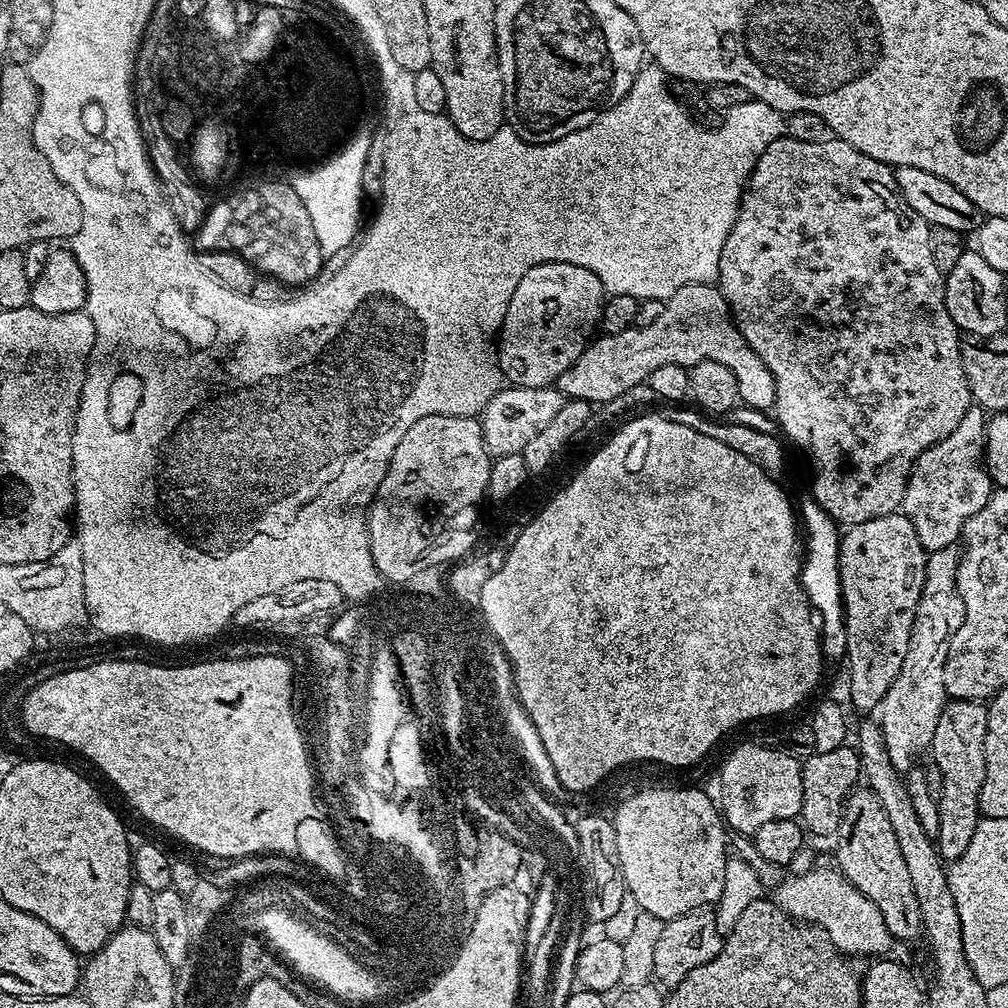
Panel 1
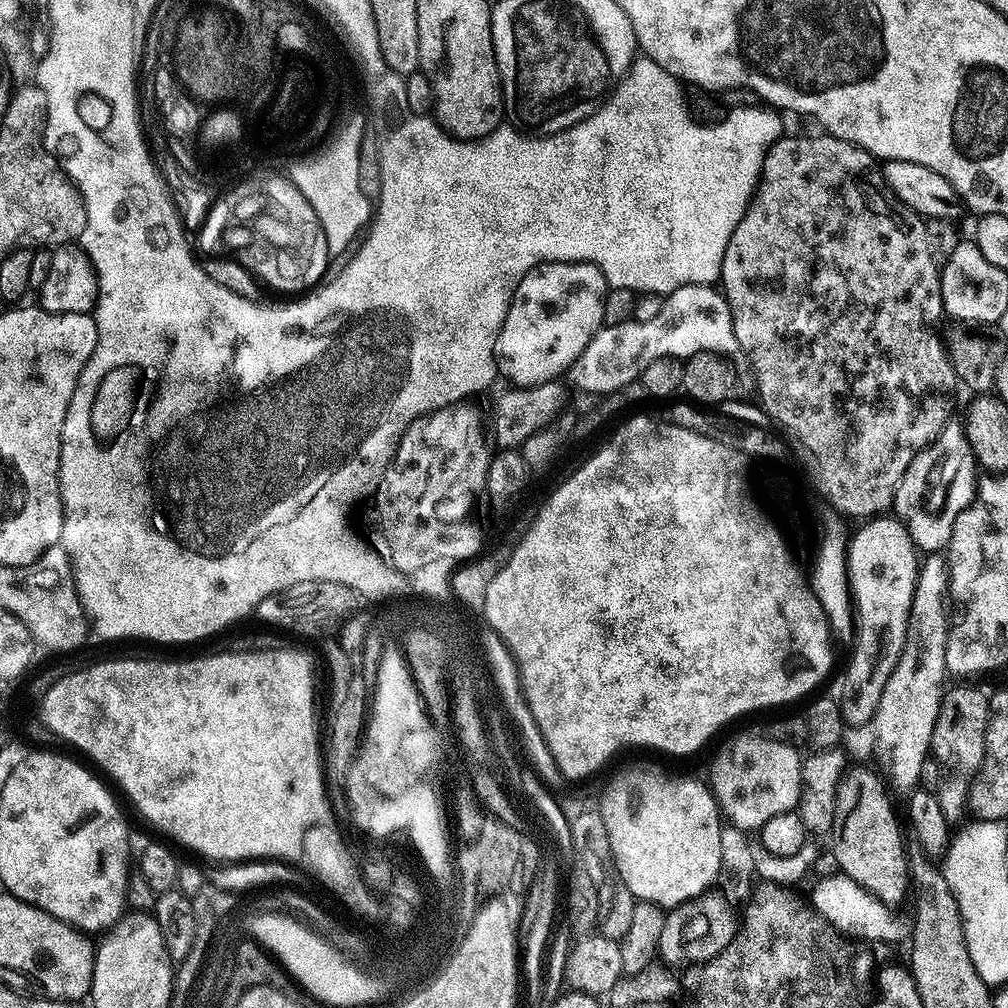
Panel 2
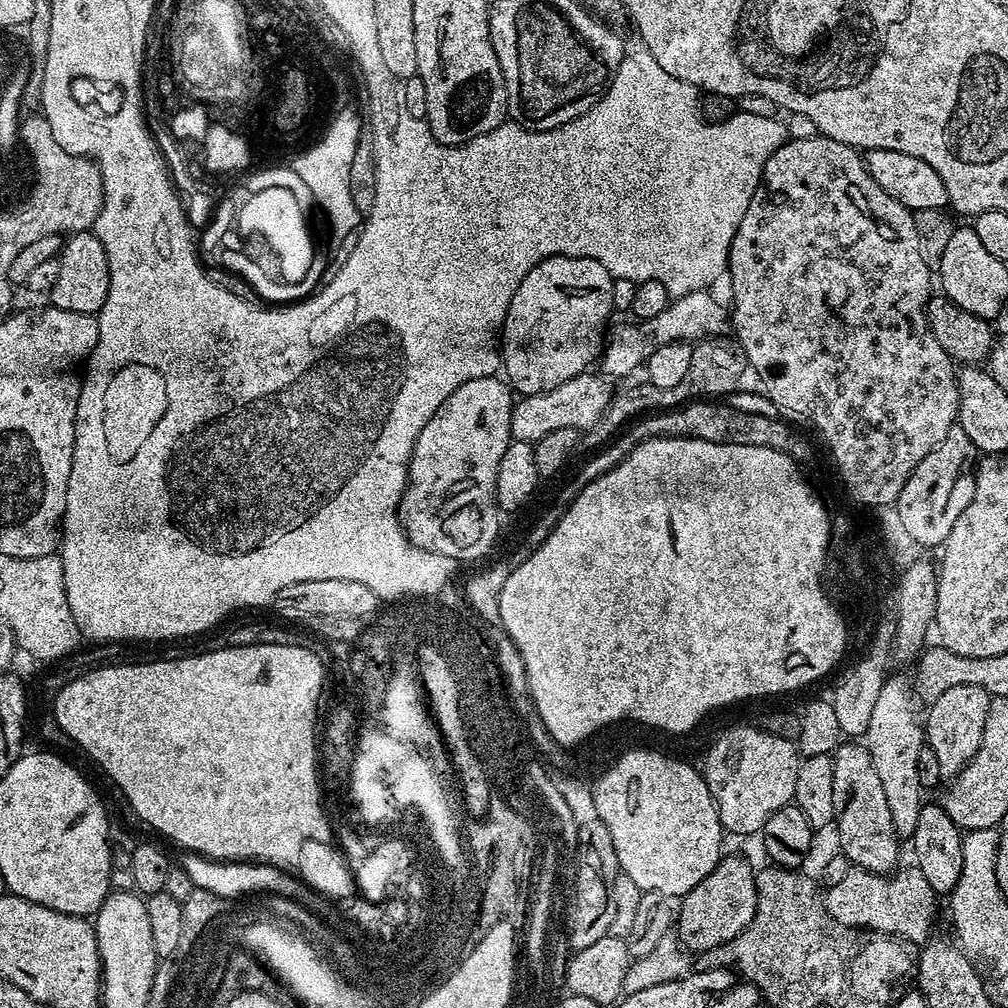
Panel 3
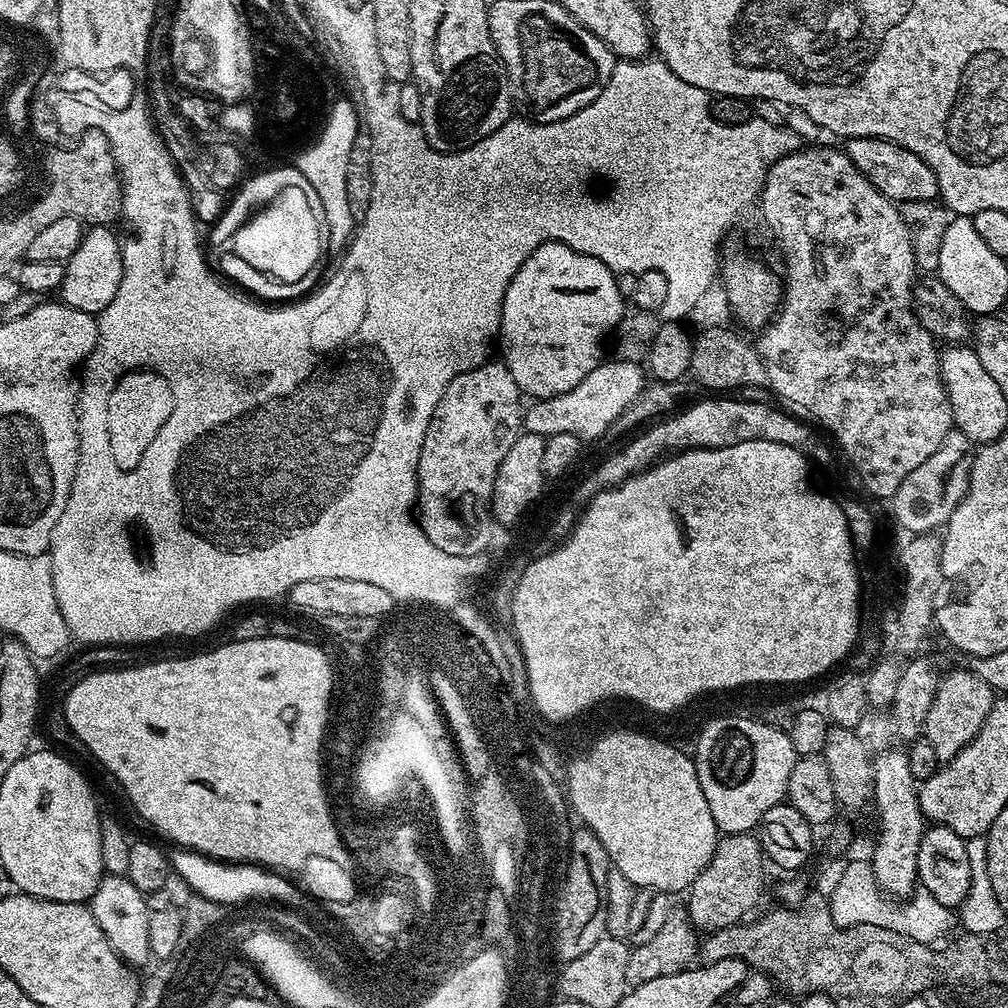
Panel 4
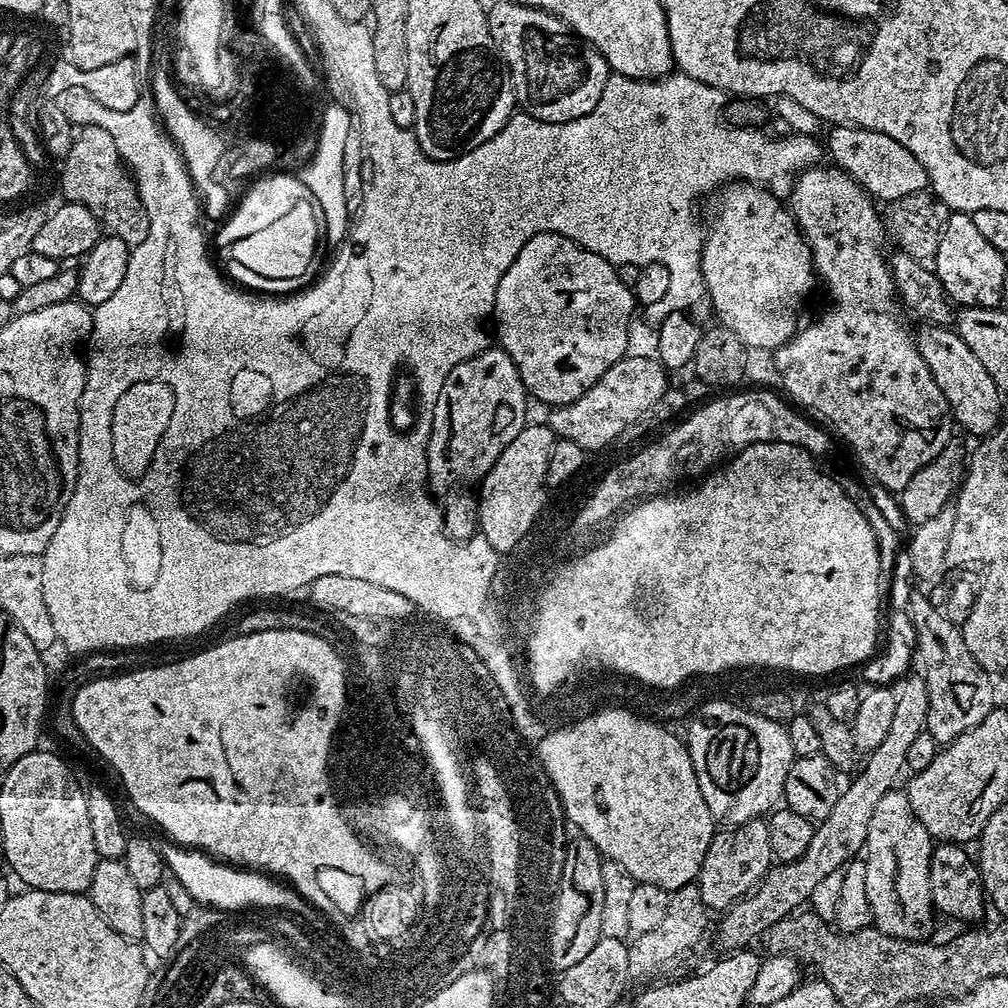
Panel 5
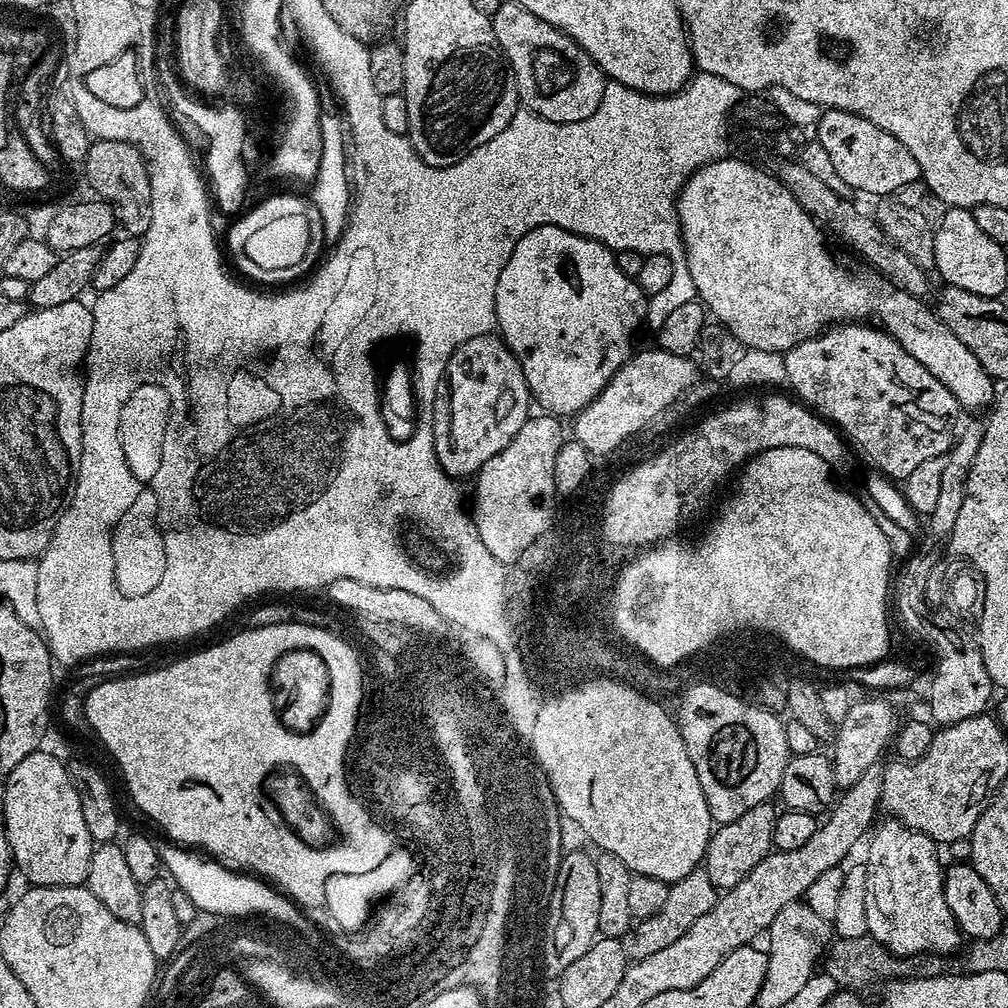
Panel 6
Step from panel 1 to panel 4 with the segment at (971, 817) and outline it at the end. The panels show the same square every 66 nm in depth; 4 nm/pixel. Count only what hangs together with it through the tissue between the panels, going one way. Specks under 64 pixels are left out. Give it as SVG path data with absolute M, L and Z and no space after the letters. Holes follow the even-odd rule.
M960 666L953 672L940 676L940 685L936 688L934 702L930 702L930 714L926 714L926 722L922 733L923 739L934 746L934 754L942 762L947 762L958 754L958 750L965 748L982 730L986 718L992 709L994 693L992 688L978 674Z

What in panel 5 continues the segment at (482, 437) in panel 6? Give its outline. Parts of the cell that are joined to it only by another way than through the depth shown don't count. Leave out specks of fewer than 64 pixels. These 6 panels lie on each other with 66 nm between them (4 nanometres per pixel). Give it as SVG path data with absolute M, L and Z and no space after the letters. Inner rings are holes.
M489 346L483 348L477 356L472 356L466 362L458 362L458 366L454 366L454 370L450 370L450 374L446 374L442 390L438 394L438 402L434 406L434 414L432 415L432 429L428 435L428 486L436 501L440 505L440 512L444 516L444 531L454 540L461 542L477 535L478 532L478 500L475 495L468 496L468 491L475 489L483 480L484 475L490 470L490 466L494 466L494 462L498 458L498 454L502 454L502 450L506 450L506 446L510 446L510 442L514 442L514 438L524 429L528 412L528 404L530 405L530 397L524 390L524 383L518 374L518 366L514 366L514 362L510 358L510 354L506 354L504 349L499 346Z

